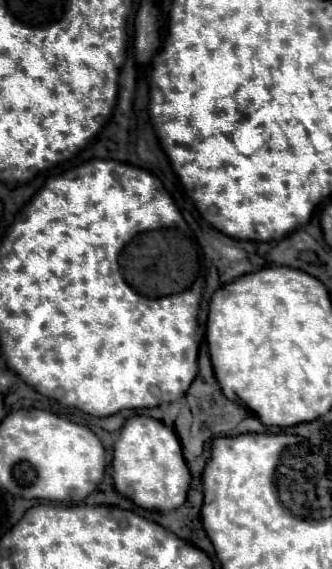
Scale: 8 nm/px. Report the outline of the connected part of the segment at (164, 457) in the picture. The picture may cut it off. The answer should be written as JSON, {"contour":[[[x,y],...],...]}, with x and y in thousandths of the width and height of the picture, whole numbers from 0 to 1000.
{"contour":[[[404,729],[392,733],[361,768],[343,782],[343,856],[373,873],[398,877],[434,895],[470,898],[524,898],[560,880],[560,863],[572,852],[572,828],[548,803],[548,786],[530,761],[500,750],[488,740]]]}

